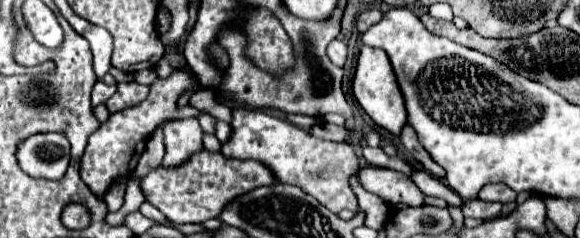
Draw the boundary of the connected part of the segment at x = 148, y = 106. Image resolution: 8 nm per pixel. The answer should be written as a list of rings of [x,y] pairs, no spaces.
[[[179,69],[167,79],[157,79],[151,85],[151,91],[145,97],[145,101],[141,101],[141,105],[113,113],[89,137],[89,143],[87,143],[85,153],[81,157],[81,165],[79,165],[81,169],[79,171],[81,171],[81,179],[85,181],[85,185],[89,185],[89,189],[97,197],[103,197],[105,191],[111,187],[111,183],[115,179],[119,179],[121,175],[133,173],[141,153],[145,151],[145,143],[149,139],[149,133],[153,133],[153,129],[157,125],[161,125],[167,119],[185,119],[185,117],[197,117],[199,115],[199,111],[193,109],[191,105],[177,107],[177,99],[181,95],[181,91],[187,89],[189,85],[191,85],[191,77],[185,71],[179,71]]]

